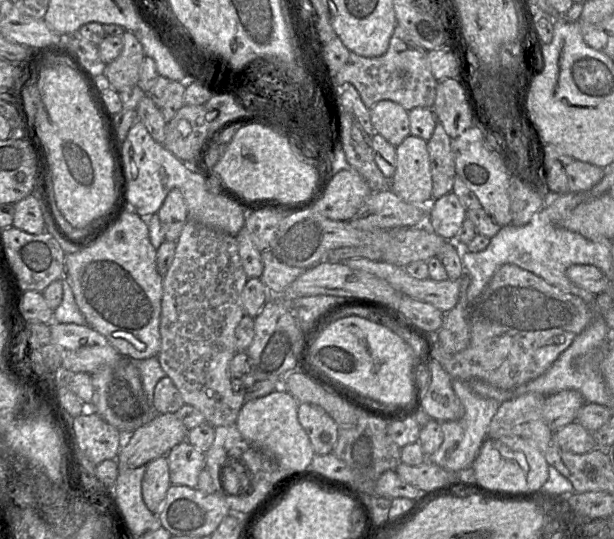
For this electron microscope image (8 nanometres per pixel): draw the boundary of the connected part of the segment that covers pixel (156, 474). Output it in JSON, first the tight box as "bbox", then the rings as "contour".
{"bbox":[142,455,171,515],"contour":[[[167,455],[146,465],[142,480],[142,497],[151,512],[157,515],[160,513],[160,508],[171,485]]]}

